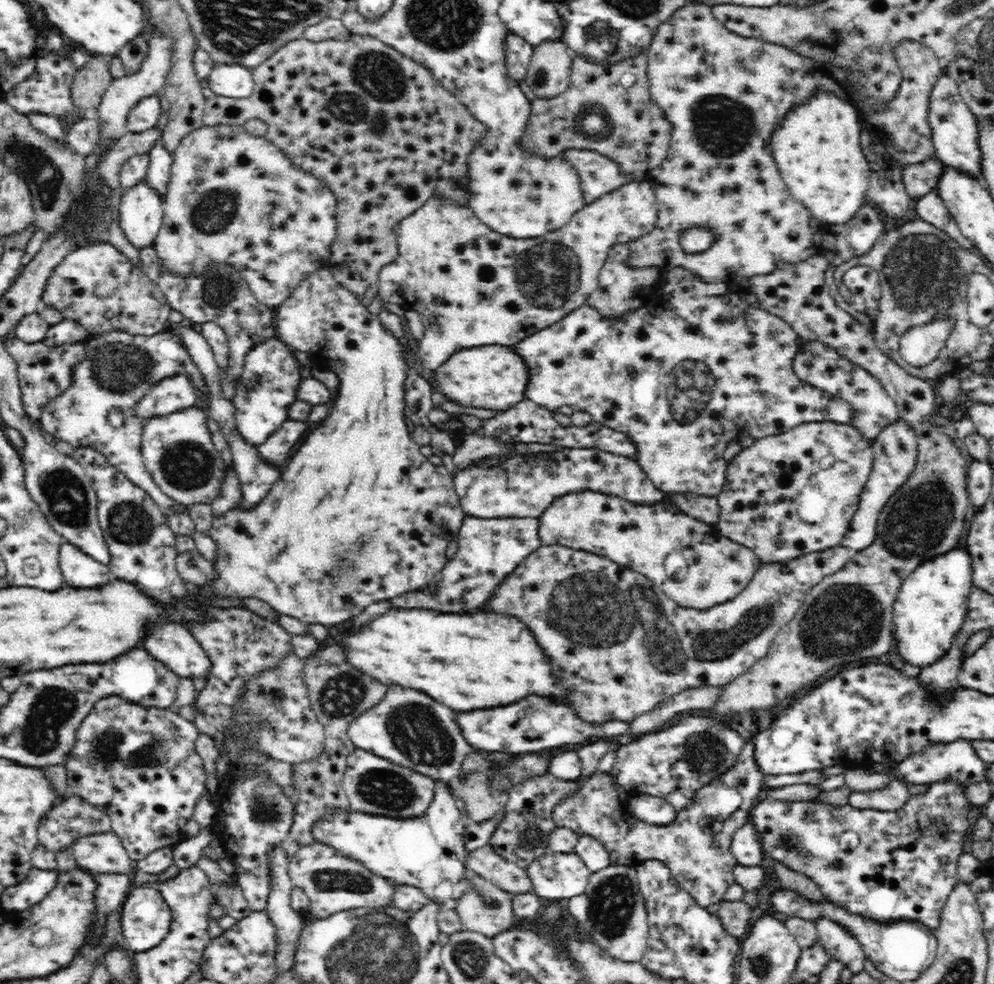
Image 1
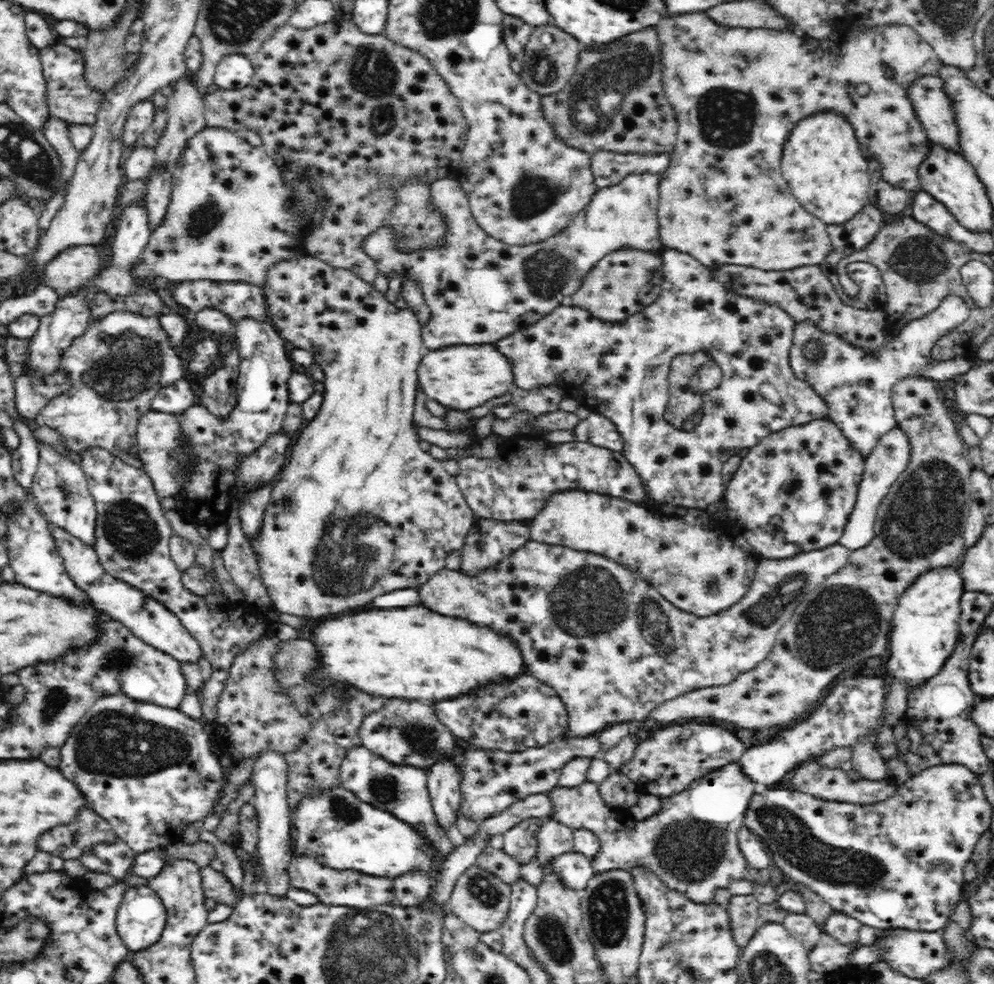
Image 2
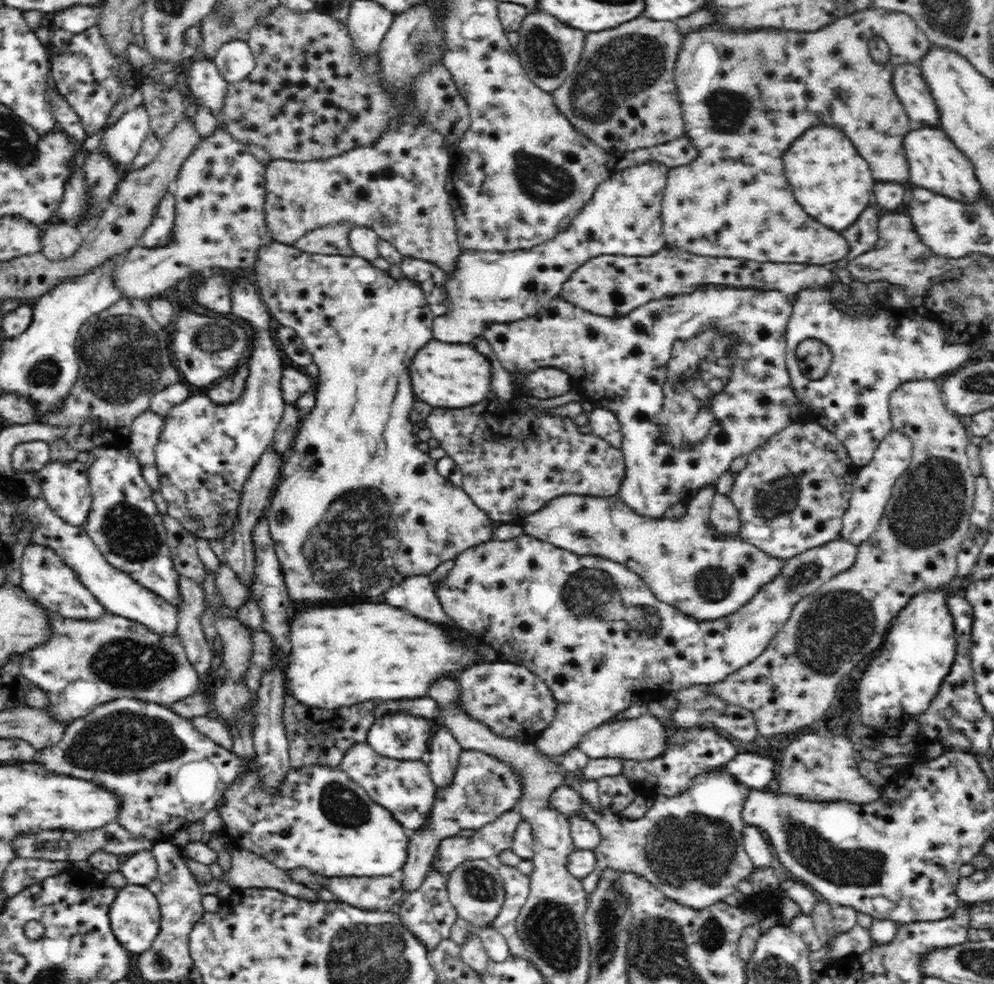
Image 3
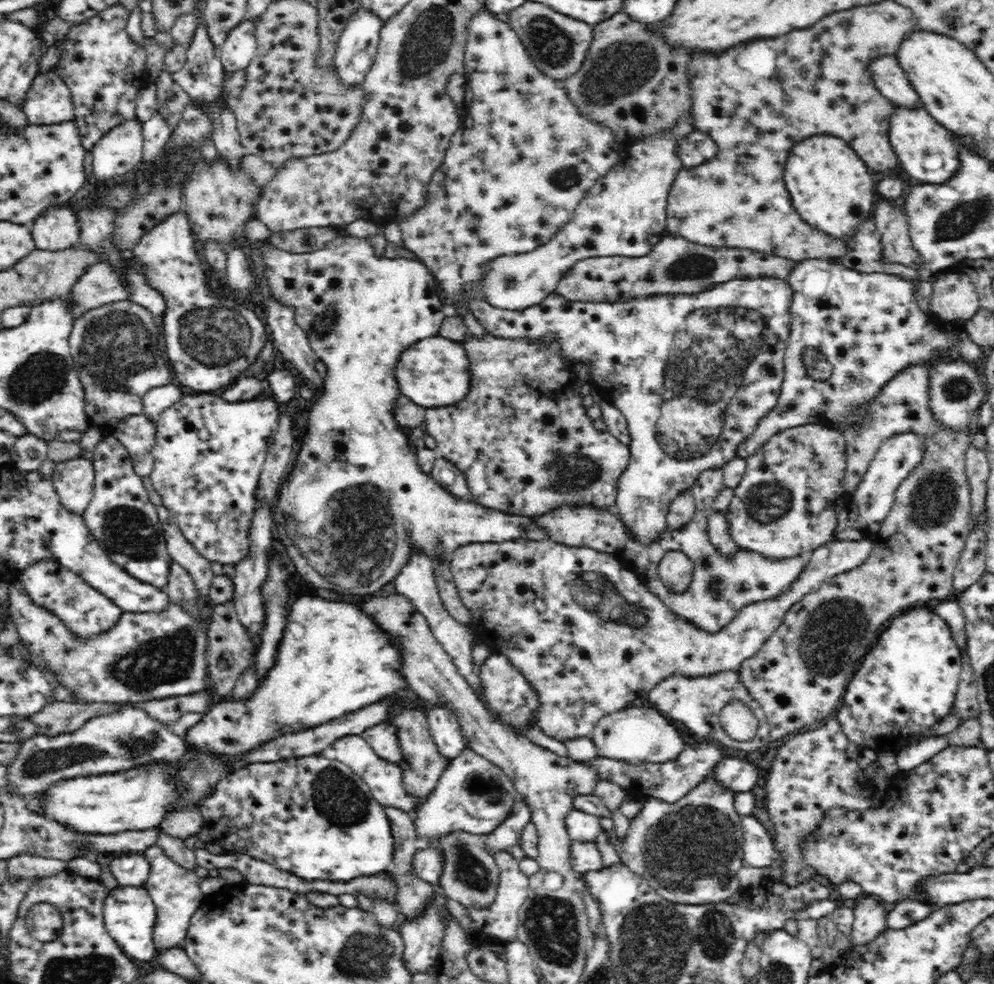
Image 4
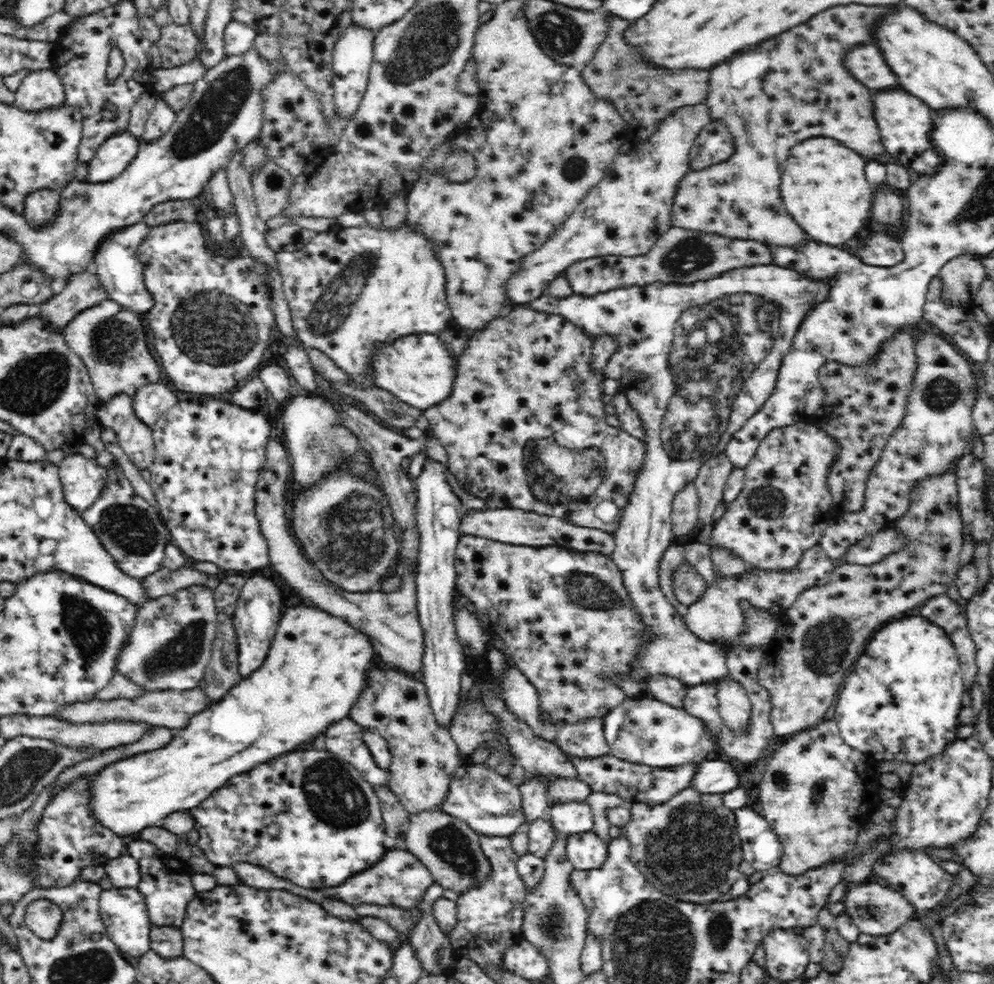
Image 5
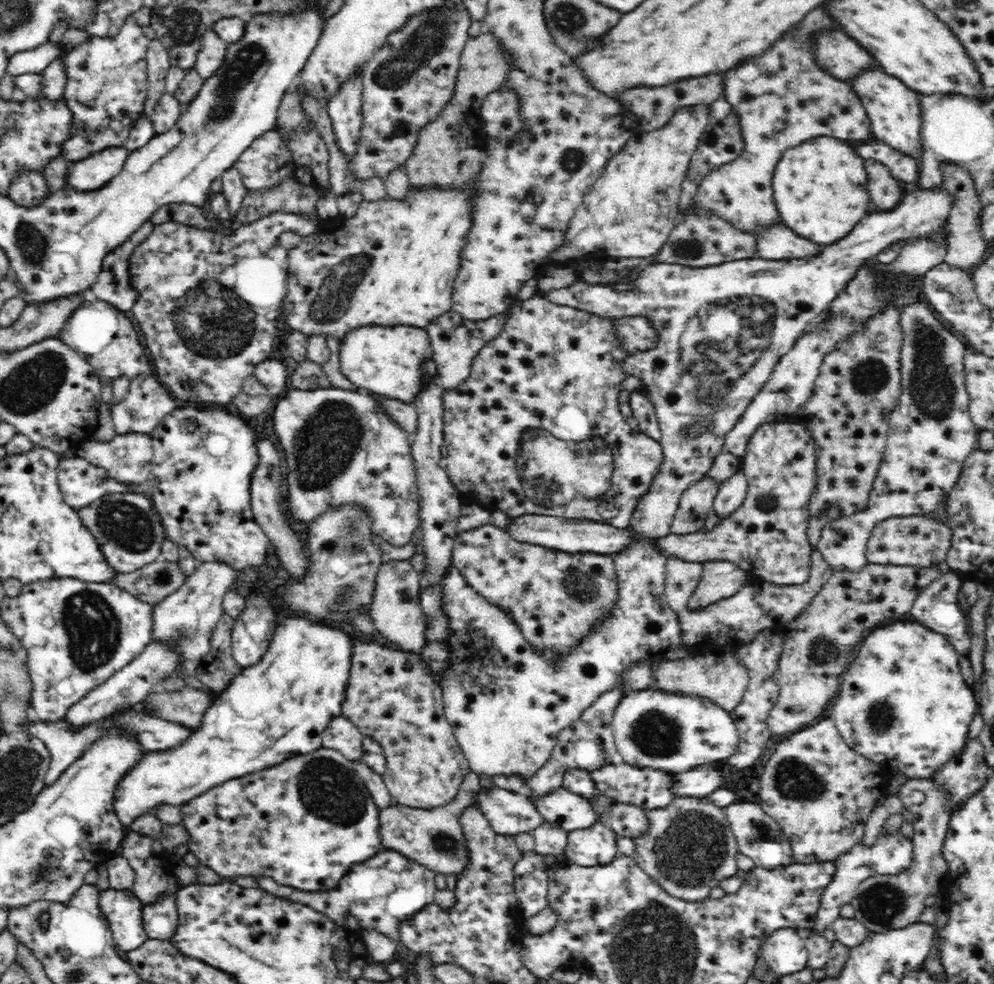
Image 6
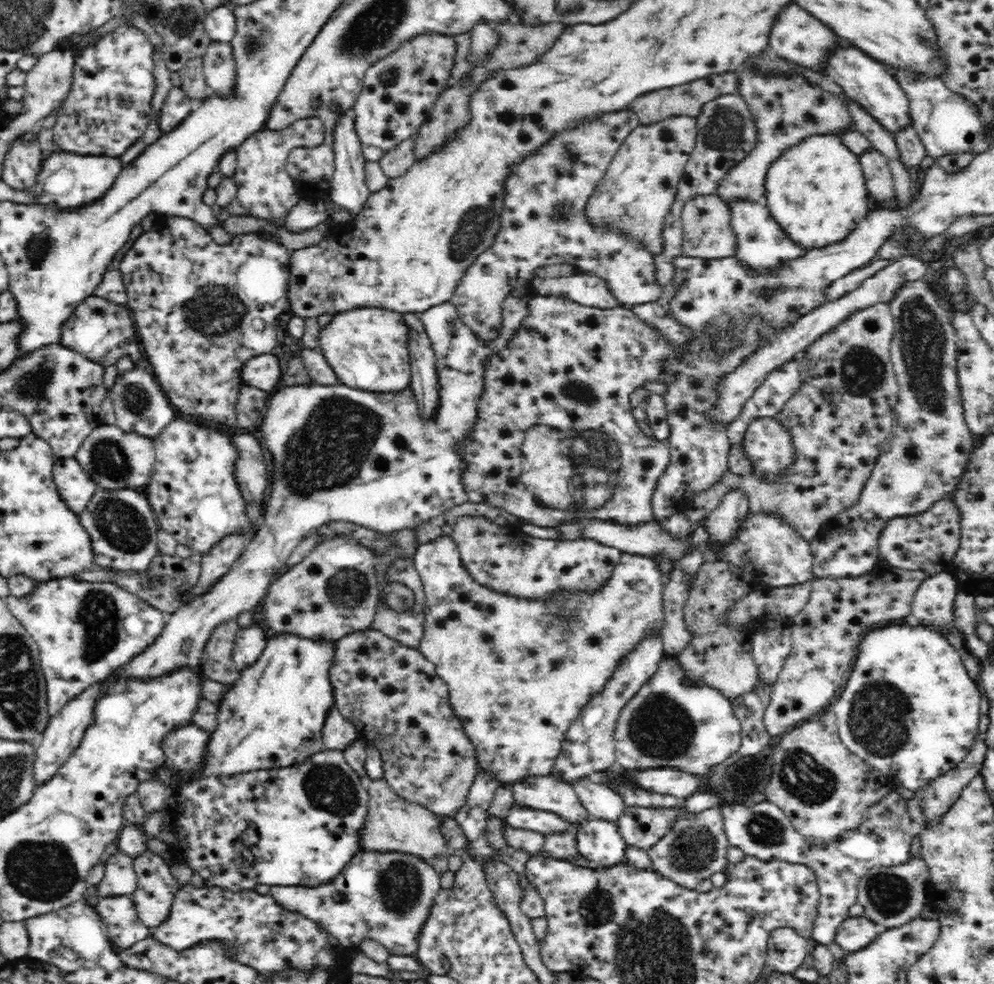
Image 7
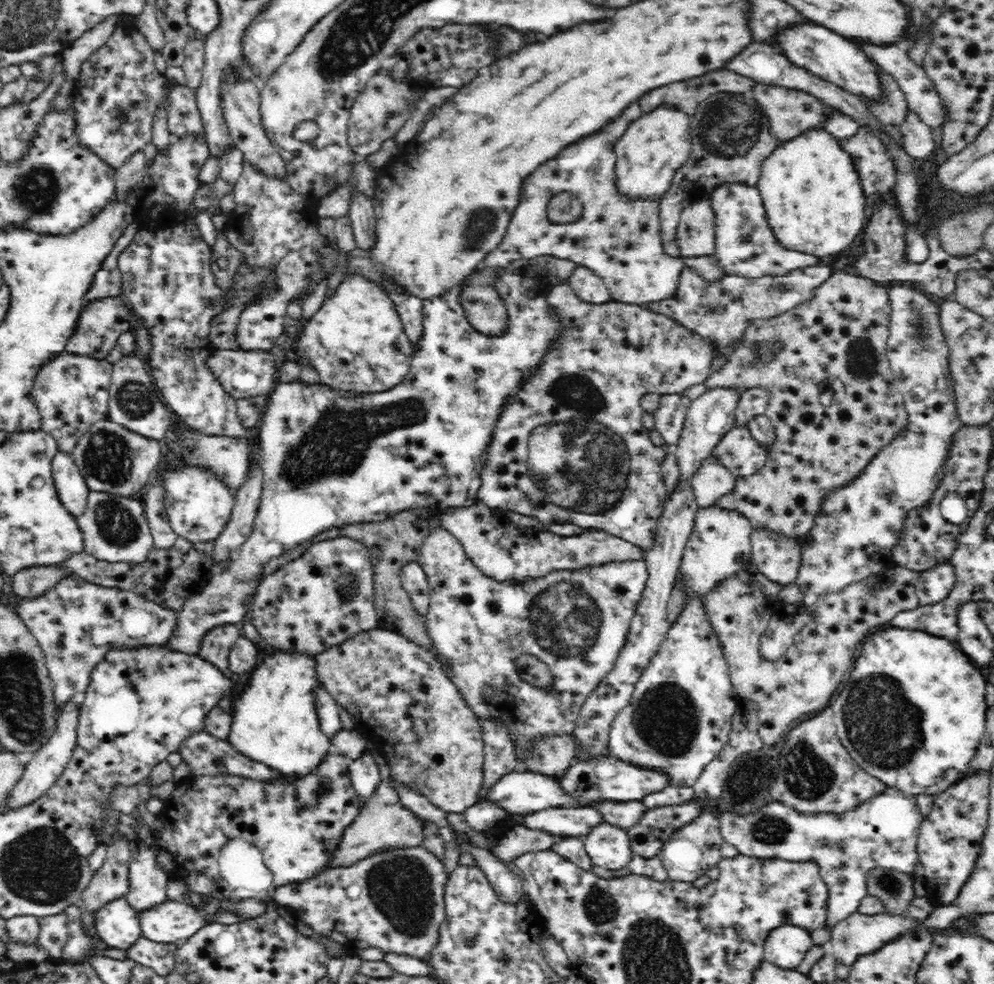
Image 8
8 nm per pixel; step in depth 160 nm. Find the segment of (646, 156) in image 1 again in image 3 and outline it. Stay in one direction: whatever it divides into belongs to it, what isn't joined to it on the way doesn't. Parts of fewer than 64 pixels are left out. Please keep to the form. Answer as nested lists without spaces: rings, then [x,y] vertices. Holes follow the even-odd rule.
[[[698,10],[675,21],[650,20],[638,15],[621,22],[617,27],[587,32],[581,64],[578,64],[577,70],[560,88],[553,91],[554,101],[575,128],[606,149],[631,152],[664,144],[685,135],[675,71],[686,34],[704,25],[706,10]]]

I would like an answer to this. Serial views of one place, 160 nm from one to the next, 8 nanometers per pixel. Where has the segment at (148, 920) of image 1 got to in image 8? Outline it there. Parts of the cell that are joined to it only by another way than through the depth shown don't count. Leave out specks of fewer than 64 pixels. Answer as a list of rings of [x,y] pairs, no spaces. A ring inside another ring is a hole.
[[[126,899],[113,900],[94,913],[95,934],[108,948],[126,950],[141,936],[136,915],[137,911]]]

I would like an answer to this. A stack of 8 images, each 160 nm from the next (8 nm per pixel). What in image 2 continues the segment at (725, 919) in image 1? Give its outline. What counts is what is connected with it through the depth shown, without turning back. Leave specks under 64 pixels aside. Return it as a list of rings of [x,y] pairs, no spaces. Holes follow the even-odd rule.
[[[753,894],[733,896],[726,907],[732,921],[732,932],[735,943],[744,948],[758,928],[765,924],[760,919],[758,899]]]

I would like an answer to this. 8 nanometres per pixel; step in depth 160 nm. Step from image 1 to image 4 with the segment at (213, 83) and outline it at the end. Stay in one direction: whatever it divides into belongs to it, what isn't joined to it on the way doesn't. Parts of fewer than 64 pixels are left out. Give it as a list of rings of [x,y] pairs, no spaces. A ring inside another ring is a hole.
[[[244,19],[240,24],[230,29],[226,42],[217,50],[224,70],[236,72],[236,70],[246,70],[250,66],[256,49],[255,24]]]

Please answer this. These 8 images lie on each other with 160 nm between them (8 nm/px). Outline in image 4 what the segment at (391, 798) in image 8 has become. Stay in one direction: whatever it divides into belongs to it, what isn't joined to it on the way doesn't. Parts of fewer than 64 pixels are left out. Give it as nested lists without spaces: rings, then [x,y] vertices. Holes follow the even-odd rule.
[[[462,829],[438,835],[426,844],[430,848],[439,850],[443,867],[440,871],[438,889],[446,897],[461,903],[464,907],[468,905],[487,905],[495,899],[498,890],[500,867],[495,863],[493,854],[486,849],[486,835],[470,834]]]

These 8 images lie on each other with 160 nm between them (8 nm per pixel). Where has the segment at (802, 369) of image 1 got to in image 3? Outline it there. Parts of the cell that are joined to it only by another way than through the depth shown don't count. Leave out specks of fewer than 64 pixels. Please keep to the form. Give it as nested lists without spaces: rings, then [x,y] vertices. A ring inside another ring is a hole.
[[[834,277],[829,285],[816,285],[815,287],[801,288],[793,300],[793,311],[786,327],[786,364],[790,372],[790,386],[796,394],[799,406],[803,406],[803,413],[794,418],[794,422],[805,421],[819,423],[826,430],[833,432],[846,445],[846,450],[850,453],[850,458],[856,467],[863,467],[872,460],[874,451],[882,439],[888,434],[894,434],[891,427],[889,414],[889,396],[894,389],[907,385],[909,380],[932,379],[949,374],[960,368],[963,362],[970,359],[972,348],[970,344],[960,344],[960,342],[950,342],[948,332],[942,326],[934,323],[926,317],[916,313],[901,312],[899,308],[894,308],[888,304],[888,292],[878,292],[874,297],[872,306],[864,306],[854,300],[854,290],[850,284],[846,286],[844,282]],[[838,304],[855,306],[855,308],[867,308],[867,313],[858,311],[848,313],[846,309],[840,309]],[[816,338],[822,340],[834,360],[830,368],[832,378],[824,380],[808,380],[802,376],[796,360],[796,346],[800,340]]]

